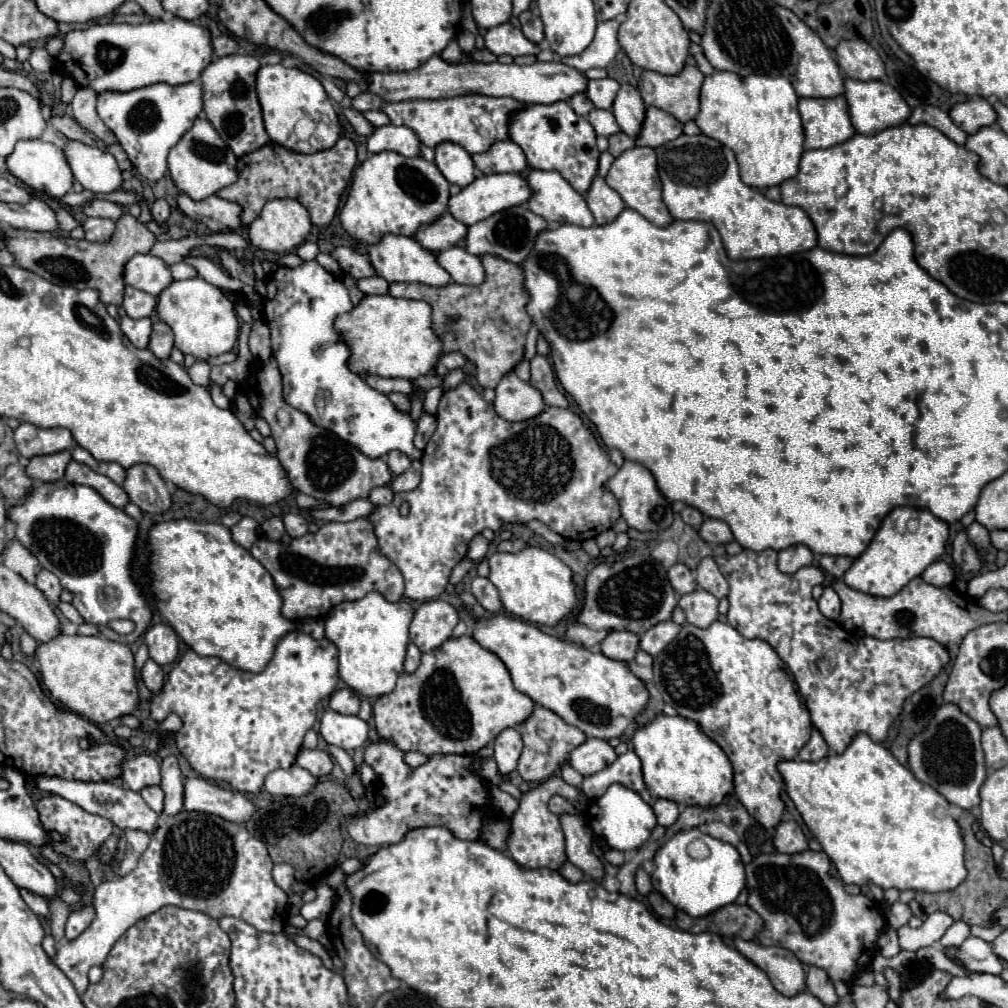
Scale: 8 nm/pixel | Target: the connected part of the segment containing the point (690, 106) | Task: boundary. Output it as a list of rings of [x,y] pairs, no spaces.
[[[685,64],[675,76],[643,70],[639,78],[639,92],[647,106],[661,108],[679,122],[687,122],[699,112],[699,88],[703,78],[705,76],[697,70],[697,66],[691,64]]]

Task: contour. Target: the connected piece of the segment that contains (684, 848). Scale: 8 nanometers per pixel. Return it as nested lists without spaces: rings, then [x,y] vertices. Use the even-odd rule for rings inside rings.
[[[699,828],[675,834],[665,846],[657,850],[655,872],[651,878],[653,878],[653,888],[659,890],[675,908],[687,912],[689,916],[705,916],[721,906],[733,904],[739,892],[745,888],[745,870],[737,848],[699,832]],[[703,842],[705,842],[705,852],[702,846],[702,854],[699,855],[700,845],[696,844]]]

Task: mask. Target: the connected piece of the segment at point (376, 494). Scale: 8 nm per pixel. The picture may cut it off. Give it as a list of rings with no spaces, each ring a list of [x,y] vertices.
[[[377,486],[373,488],[373,492],[369,492],[367,498],[371,504],[389,504],[389,486]]]

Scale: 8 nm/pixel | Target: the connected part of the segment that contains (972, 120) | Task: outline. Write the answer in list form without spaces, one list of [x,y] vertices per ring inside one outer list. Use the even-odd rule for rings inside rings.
[[[971,98],[955,104],[949,110],[949,116],[967,134],[975,134],[979,128],[995,122],[995,110],[985,98]]]

